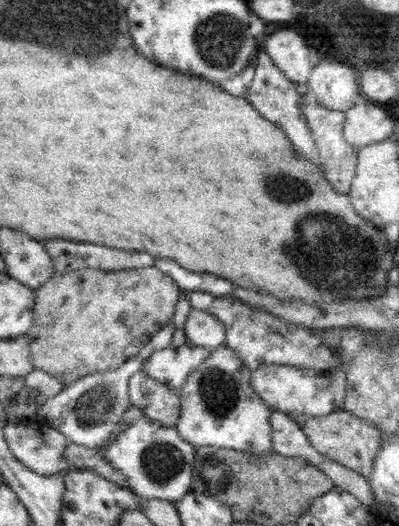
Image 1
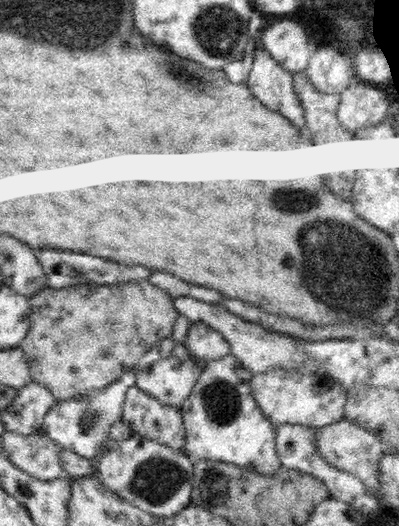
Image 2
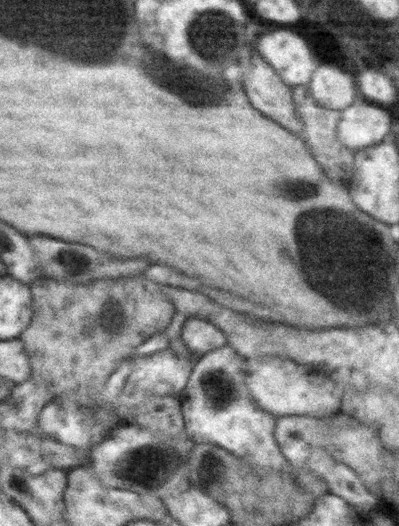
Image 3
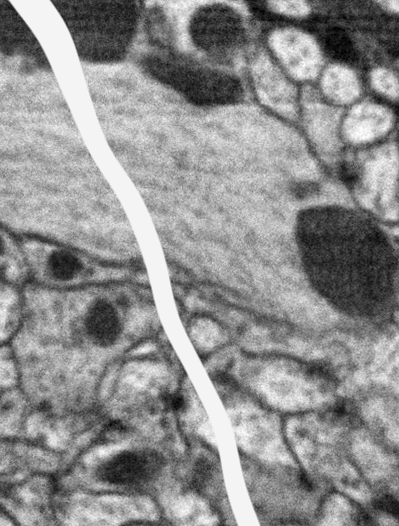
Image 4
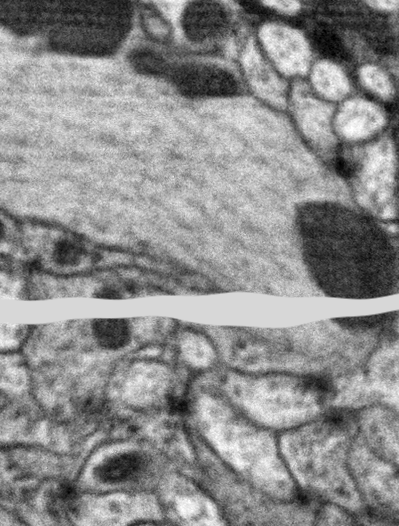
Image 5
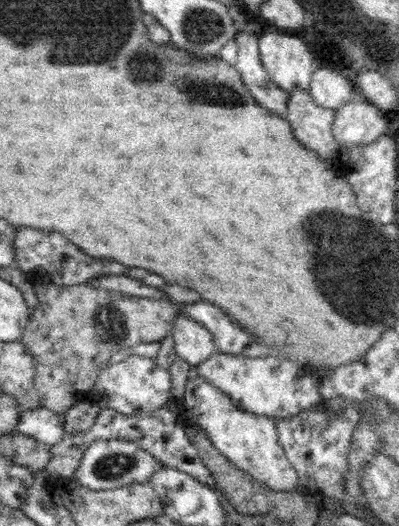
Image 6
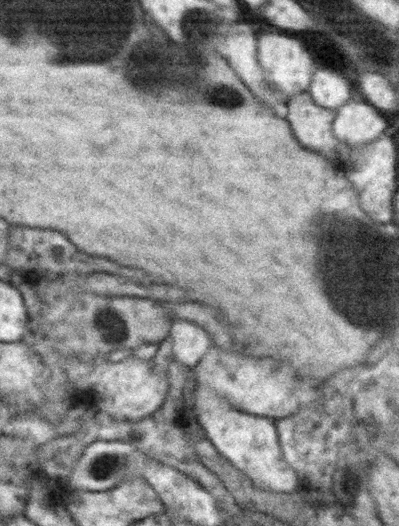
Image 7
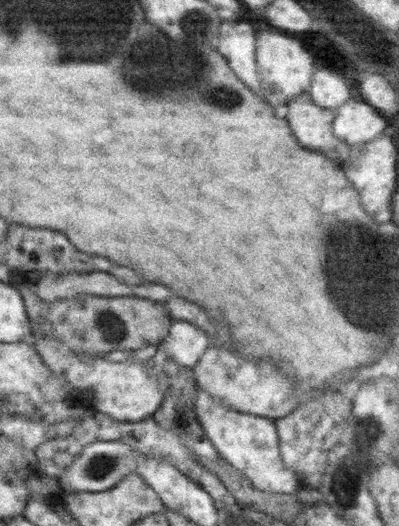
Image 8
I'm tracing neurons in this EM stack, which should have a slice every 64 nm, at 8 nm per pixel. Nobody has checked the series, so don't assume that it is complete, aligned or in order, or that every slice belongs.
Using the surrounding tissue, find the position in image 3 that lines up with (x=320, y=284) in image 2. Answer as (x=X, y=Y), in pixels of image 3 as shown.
(x=315, y=272)

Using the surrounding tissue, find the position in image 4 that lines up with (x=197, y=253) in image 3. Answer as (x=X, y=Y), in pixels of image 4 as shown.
(x=203, y=250)

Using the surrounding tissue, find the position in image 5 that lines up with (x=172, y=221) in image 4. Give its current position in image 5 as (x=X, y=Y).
(x=163, y=210)

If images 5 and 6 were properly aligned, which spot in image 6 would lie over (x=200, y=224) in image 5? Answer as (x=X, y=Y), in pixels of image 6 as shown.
(x=201, y=239)

